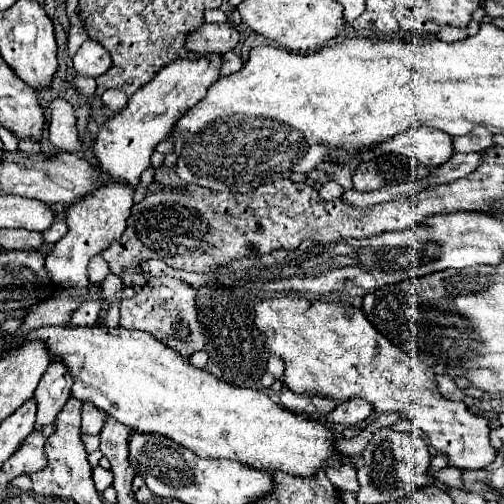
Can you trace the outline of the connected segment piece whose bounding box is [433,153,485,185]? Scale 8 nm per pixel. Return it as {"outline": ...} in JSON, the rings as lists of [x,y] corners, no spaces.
{"outline":[[[455,153],[445,165],[435,169],[435,175],[433,175],[435,185],[451,183],[451,181],[457,181],[461,177],[467,177],[483,163],[483,157],[485,157],[485,153],[469,153],[469,155]]]}

